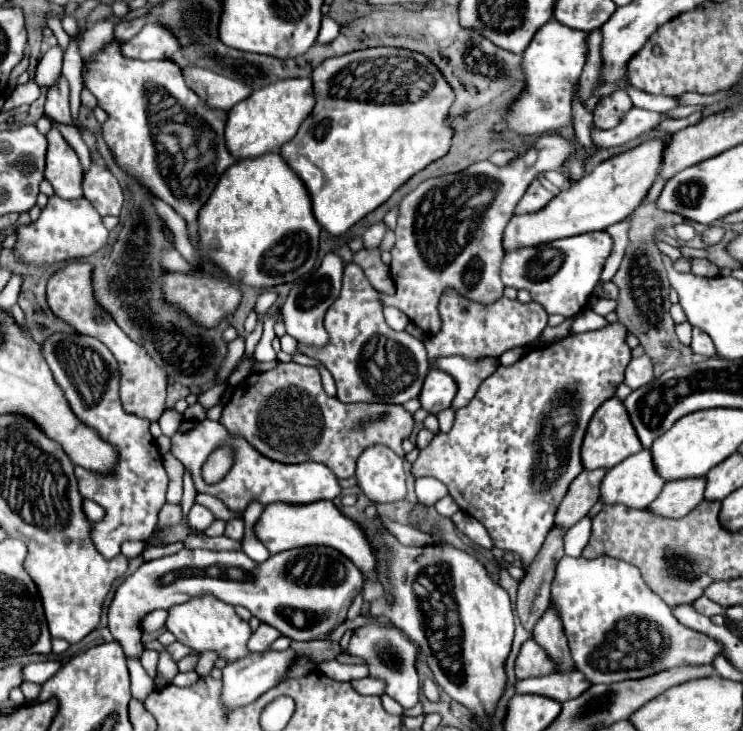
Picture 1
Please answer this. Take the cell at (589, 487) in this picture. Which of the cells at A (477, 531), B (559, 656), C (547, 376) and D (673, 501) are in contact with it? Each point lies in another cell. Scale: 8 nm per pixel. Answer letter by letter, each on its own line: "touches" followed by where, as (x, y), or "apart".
A: apart
B: apart
C: touches (565, 495)
D: apart

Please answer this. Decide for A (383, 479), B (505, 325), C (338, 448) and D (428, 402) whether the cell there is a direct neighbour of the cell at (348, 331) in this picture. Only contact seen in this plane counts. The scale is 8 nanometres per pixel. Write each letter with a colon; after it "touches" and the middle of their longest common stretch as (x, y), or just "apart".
A: apart
B: touches (426, 352)
C: touches (367, 402)
D: touches (423, 382)

